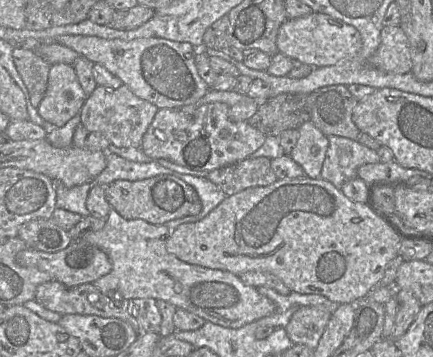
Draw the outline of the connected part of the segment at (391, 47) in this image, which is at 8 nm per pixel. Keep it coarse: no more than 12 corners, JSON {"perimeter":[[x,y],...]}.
{"perimeter":[[384,26],[368,63],[385,72],[412,69],[407,36]]}

